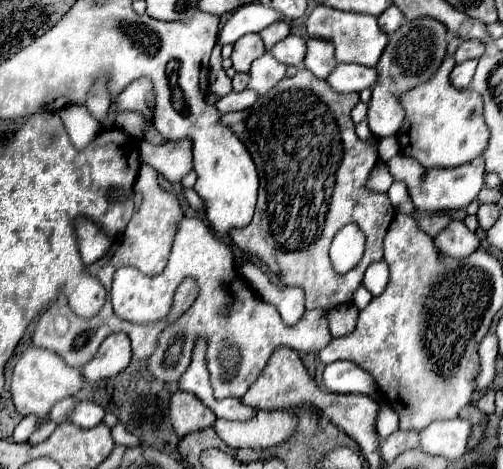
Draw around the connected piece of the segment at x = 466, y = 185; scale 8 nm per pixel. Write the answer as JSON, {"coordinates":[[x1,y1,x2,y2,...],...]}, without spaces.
{"coordinates":[[397,154,387,162,387,166,395,180,403,180,407,184,413,204,421,212,449,212,449,210,459,210,459,208,469,206,477,198,479,190,483,188,483,176,485,176,485,164,481,158,469,164,457,166,457,168,429,168,427,170,417,160]]}

